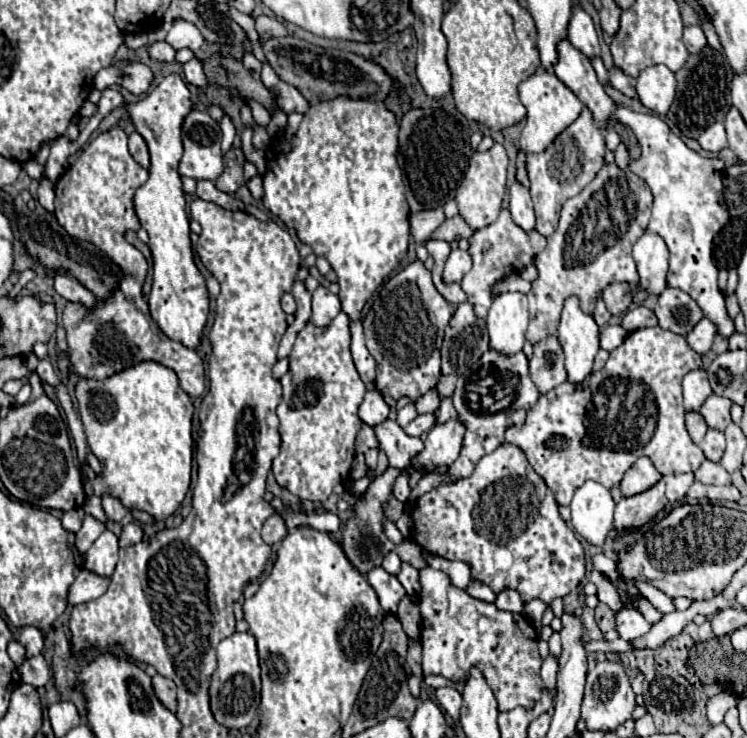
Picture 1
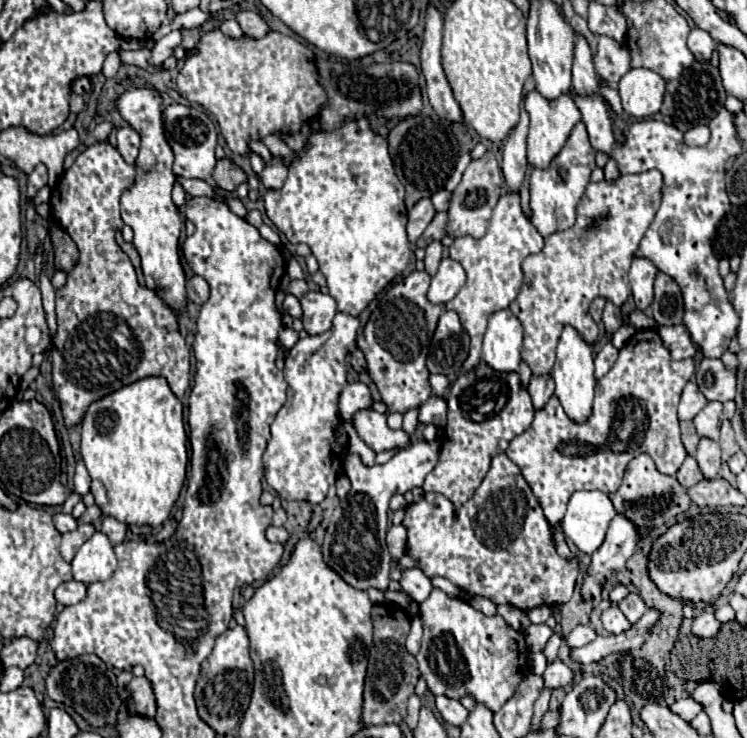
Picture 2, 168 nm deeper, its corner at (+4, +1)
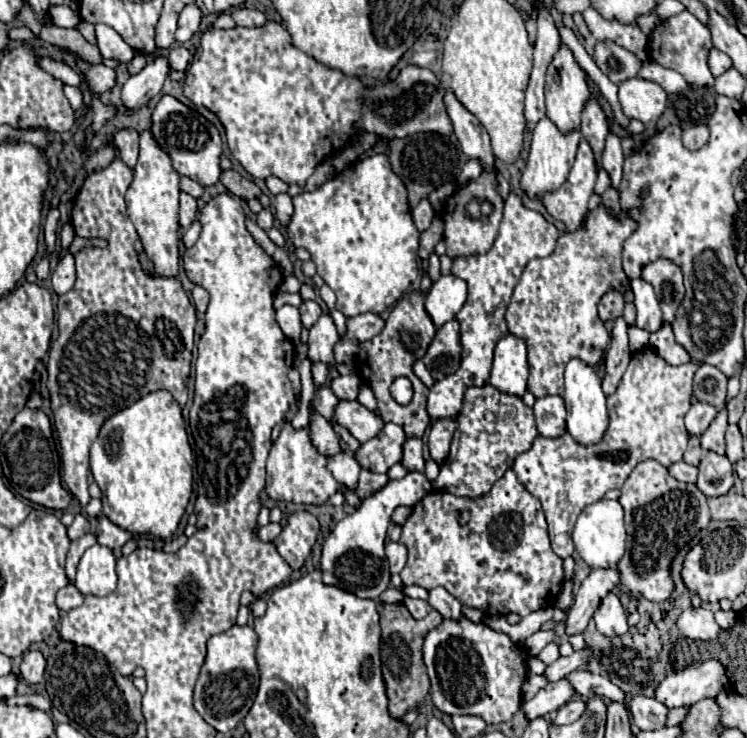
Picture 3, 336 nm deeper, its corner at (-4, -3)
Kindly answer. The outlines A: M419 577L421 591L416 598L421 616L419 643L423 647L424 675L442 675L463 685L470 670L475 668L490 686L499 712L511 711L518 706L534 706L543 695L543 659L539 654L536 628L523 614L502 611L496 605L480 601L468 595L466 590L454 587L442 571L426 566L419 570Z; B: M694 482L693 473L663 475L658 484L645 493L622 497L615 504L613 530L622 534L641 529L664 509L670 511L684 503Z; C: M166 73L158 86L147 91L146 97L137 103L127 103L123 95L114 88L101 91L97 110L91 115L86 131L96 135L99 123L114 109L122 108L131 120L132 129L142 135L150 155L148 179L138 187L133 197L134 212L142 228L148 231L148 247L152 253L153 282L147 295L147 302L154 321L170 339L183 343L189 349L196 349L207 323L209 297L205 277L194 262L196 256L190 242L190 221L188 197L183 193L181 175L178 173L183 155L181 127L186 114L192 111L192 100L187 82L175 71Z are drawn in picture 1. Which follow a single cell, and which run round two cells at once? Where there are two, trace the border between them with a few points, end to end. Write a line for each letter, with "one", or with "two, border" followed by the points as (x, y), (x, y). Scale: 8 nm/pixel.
A: one
B: one
C: one

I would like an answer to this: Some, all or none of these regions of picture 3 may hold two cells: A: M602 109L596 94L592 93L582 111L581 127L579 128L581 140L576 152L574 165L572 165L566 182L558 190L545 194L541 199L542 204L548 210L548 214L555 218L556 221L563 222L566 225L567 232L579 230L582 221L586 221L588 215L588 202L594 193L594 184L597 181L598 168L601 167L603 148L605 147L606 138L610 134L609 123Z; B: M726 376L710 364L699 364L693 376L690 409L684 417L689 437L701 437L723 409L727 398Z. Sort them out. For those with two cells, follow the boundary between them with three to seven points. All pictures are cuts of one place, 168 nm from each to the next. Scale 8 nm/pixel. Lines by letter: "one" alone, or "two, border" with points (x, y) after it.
A: two, border (581, 139), (589, 146), (595, 164), (598, 167)
B: two, border (693, 399), (709, 403), (718, 409)

